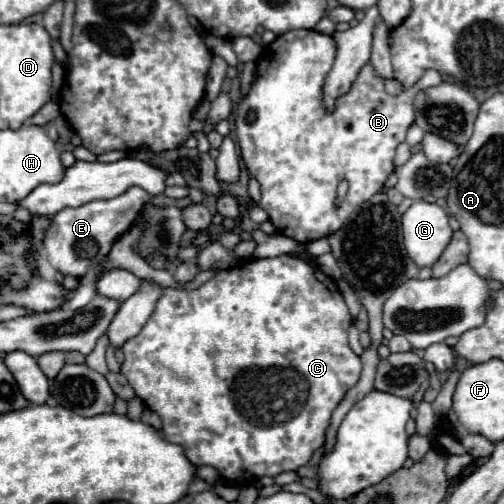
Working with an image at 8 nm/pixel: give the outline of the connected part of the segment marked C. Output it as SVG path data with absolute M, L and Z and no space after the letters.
M291 254L277 258L251 258L229 270L217 272L209 282L205 282L195 290L165 288L163 296L157 300L155 312L151 314L143 330L135 338L123 344L125 362L121 366L121 374L127 378L127 382L133 386L137 396L145 402L145 406L161 416L163 438L171 444L179 444L191 464L213 466L215 470L219 470L223 480L233 484L245 484L251 482L253 478L263 478L263 476L273 478L281 472L297 472L301 466L307 466L311 456L323 446L325 428L329 426L331 412L337 408L345 392L359 382L361 360L347 344L349 326L351 326L351 314L341 298L337 284L319 268L313 268L309 262Z

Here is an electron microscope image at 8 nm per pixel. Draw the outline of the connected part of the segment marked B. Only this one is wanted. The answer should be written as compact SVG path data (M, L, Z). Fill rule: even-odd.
M291 30L277 36L257 58L251 90L235 110L235 132L243 162L249 168L249 174L261 184L259 206L269 214L279 234L295 238L303 244L337 232L355 212L355 208L359 208L359 204L381 192L387 176L395 170L395 148L405 142L405 134L415 122L415 92L443 82L443 76L437 70L427 70L411 90L391 96L383 88L383 80L373 74L373 68L365 66L355 80L351 94L341 96L337 100L337 110L327 114L323 112L321 104L321 86L333 66L333 60L335 42L327 34L317 30ZM343 178L349 180L349 192L343 202L337 204L337 184Z

